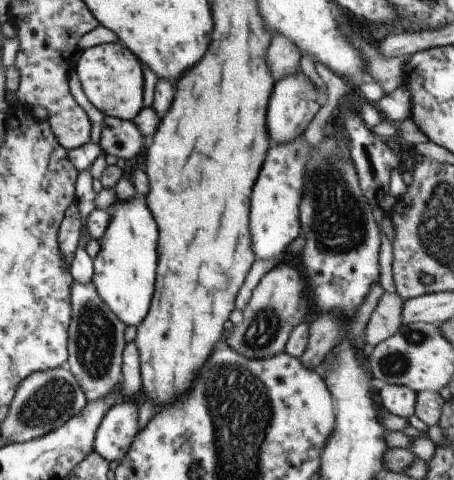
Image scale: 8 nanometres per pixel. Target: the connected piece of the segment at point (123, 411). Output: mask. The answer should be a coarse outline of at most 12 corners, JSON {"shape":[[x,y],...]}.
{"shape":[[134,400],[114,403],[98,423],[92,451],[126,456],[137,432]]}

